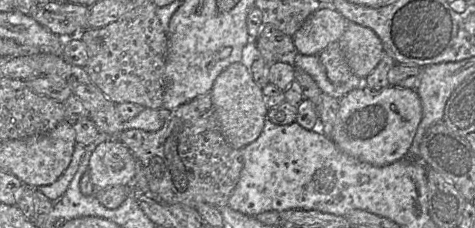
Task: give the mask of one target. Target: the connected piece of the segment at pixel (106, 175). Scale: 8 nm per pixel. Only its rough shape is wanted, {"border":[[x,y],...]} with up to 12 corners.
{"border":[[118,137],[99,144],[88,172],[97,188],[125,186],[137,160]]}

